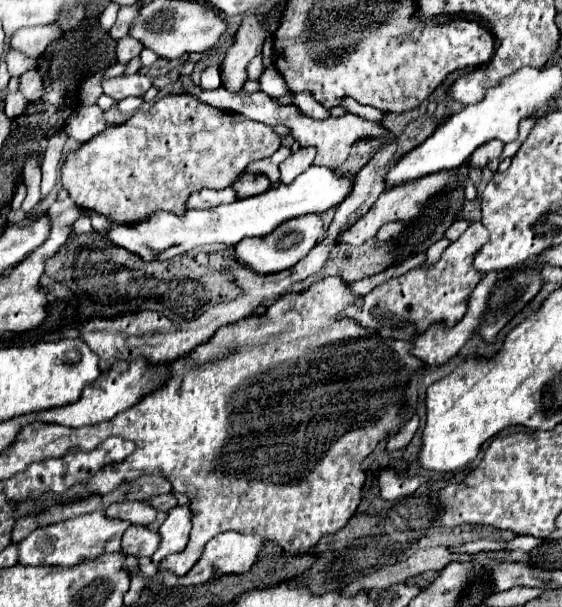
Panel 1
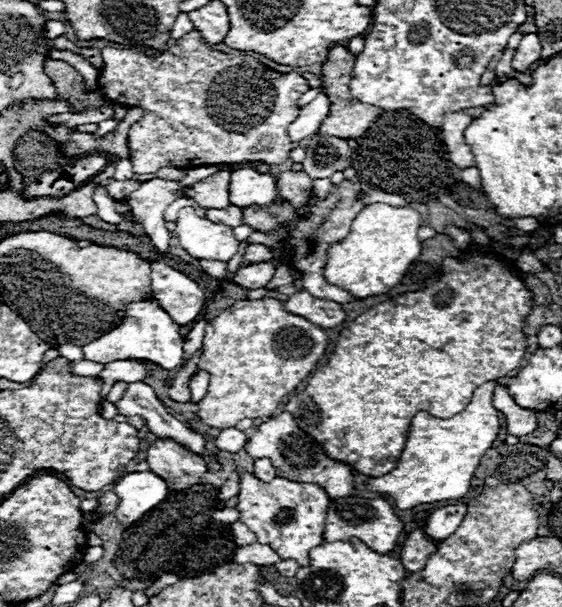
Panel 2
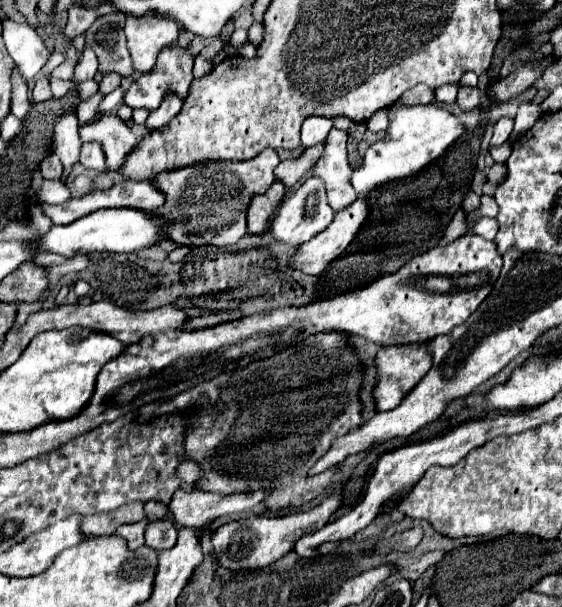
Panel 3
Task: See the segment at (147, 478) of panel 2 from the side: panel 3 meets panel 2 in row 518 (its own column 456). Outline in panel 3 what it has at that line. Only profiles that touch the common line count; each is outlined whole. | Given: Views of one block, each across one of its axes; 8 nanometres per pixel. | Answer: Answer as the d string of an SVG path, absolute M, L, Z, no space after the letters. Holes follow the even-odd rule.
M396 102L388 108L388 118L390 118L390 126L386 130L386 138L370 146L362 166L358 170L354 168L352 172L352 186L360 196L366 196L368 192L372 192L372 188L384 182L392 182L392 180L416 174L426 164L440 158L446 152L446 148L454 140L458 140L464 132L462 122L454 114L434 104L416 104L416 106L402 104L400 106L400 102Z

